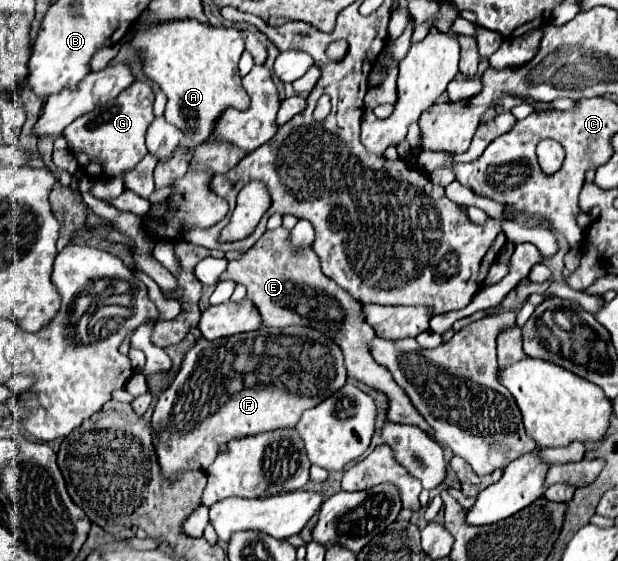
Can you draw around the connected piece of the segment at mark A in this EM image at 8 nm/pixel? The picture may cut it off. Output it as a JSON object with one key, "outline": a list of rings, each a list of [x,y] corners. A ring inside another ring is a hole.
{"outline":[[[170,21],[150,27],[140,25],[130,43],[144,57],[146,77],[156,81],[168,97],[166,121],[186,135],[190,147],[210,141],[214,125],[226,109],[246,111],[250,107],[238,73],[238,59],[244,51],[244,39],[238,29],[222,29],[198,21]]]}

